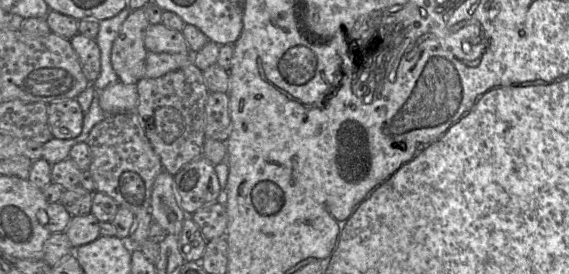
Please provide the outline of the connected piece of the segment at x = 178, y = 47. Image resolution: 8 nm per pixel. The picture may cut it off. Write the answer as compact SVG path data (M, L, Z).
M163 23L149 25L144 33L144 44L154 53L187 53L189 46L181 31L170 29Z

